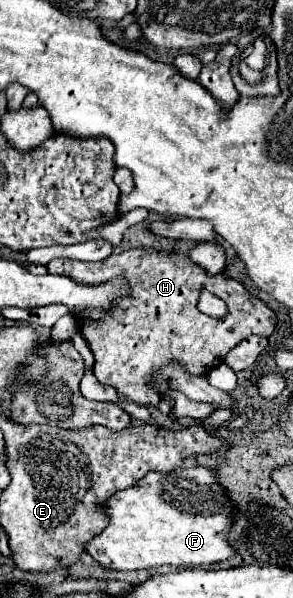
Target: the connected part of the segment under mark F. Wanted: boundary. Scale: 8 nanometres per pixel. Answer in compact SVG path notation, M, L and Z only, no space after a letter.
M178 467L170 473L150 471L134 487L114 493L114 497L104 501L100 509L110 521L100 535L96 535L86 543L84 551L98 565L106 569L132 571L132 569L150 569L154 565L194 567L194 565L210 565L216 561L226 561L234 553L234 549L228 543L232 503L226 497L224 487L218 485L214 473L204 467L188 467L188 469Z

